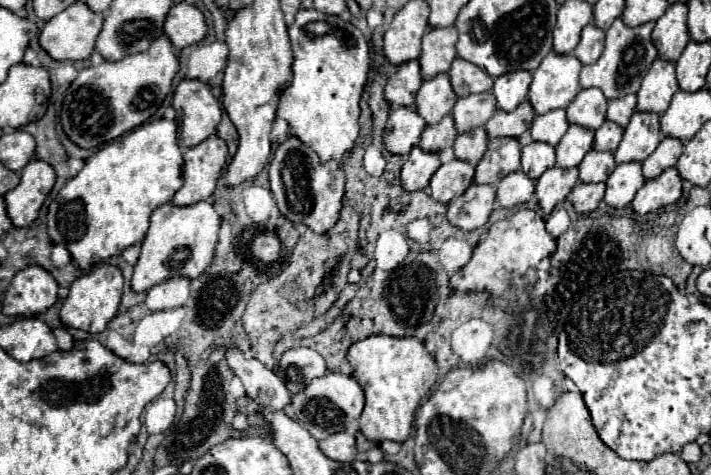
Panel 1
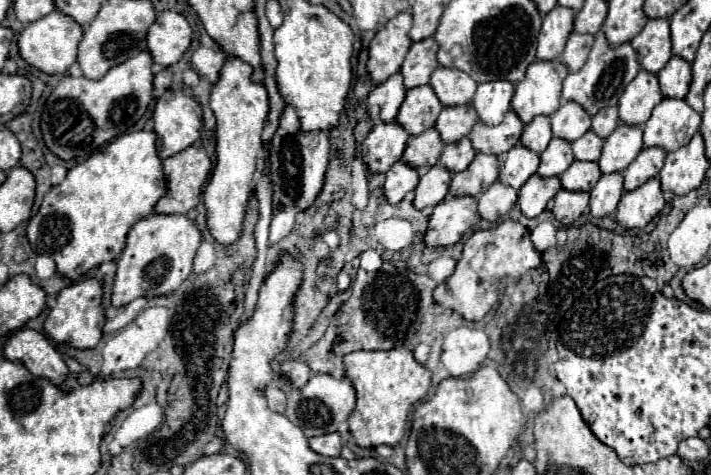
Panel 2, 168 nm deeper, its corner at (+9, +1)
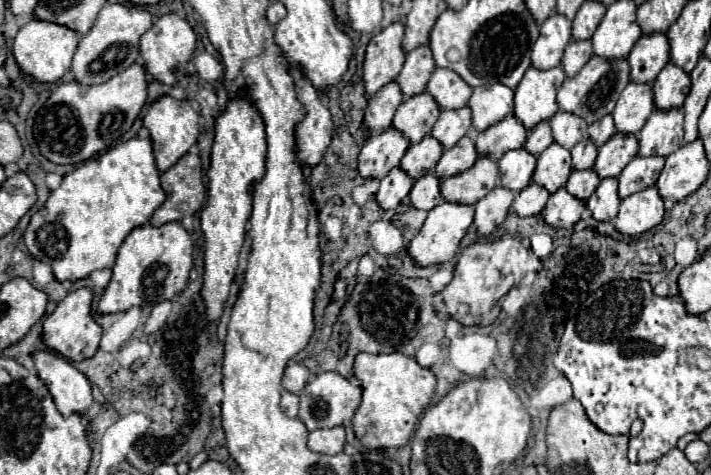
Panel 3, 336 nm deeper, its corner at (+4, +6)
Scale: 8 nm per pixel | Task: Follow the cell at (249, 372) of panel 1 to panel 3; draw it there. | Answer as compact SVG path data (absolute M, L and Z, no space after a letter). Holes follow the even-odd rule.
M282 392L282 402L280 402L282 410L290 416L290 418L298 418L298 396L292 392Z

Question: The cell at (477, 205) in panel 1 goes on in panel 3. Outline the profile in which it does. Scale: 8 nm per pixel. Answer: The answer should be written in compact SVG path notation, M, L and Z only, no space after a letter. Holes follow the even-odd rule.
M444 202L436 208L432 208L426 216L424 226L420 228L420 232L412 238L412 242L408 244L408 256L418 264L418 266L432 266L432 264L442 264L448 262L450 258L454 258L460 240L464 238L468 226L472 224L474 218L474 210L472 206L464 206L464 204L454 204L454 202Z

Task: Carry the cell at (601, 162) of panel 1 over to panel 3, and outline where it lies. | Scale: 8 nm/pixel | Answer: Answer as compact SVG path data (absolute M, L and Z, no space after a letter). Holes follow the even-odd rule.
M574 170L568 178L566 190L574 198L586 202L590 198L590 194L594 194L594 190L598 188L598 182L600 182L600 178L594 170Z

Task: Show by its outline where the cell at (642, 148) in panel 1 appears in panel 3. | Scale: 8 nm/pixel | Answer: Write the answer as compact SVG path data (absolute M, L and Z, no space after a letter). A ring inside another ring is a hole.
M614 134L604 146L600 146L594 170L598 178L618 178L618 174L636 154L638 154L638 140L634 136Z

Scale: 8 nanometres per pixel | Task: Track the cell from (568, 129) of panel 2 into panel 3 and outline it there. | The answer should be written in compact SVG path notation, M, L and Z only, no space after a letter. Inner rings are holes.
M556 112L550 118L550 128L554 134L554 142L558 142L564 148L574 148L582 138L586 138L588 122L576 114L568 112Z

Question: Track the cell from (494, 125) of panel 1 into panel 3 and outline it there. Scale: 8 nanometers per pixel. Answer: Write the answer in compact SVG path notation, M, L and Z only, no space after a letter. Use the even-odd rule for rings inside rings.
M506 116L498 124L478 134L476 152L478 156L500 160L502 154L506 154L508 150L522 148L524 142L526 142L526 128L514 116Z

